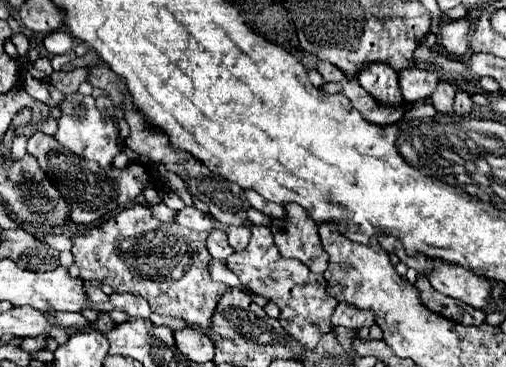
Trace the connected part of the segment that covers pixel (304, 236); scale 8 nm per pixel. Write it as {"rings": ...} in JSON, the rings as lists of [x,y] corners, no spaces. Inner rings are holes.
{"rings":[[[297,204],[285,206],[287,220],[273,220],[275,246],[283,258],[295,258],[303,262],[311,272],[325,272],[327,256],[321,248],[317,224],[305,216],[305,210]]]}

